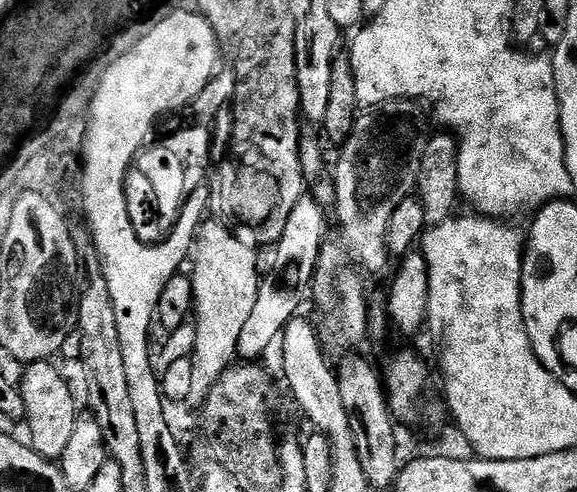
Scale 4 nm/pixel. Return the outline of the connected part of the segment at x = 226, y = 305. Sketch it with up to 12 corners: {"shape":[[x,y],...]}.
{"shape":[[218,221],[189,256],[190,402],[236,362],[257,305],[256,252]]}

